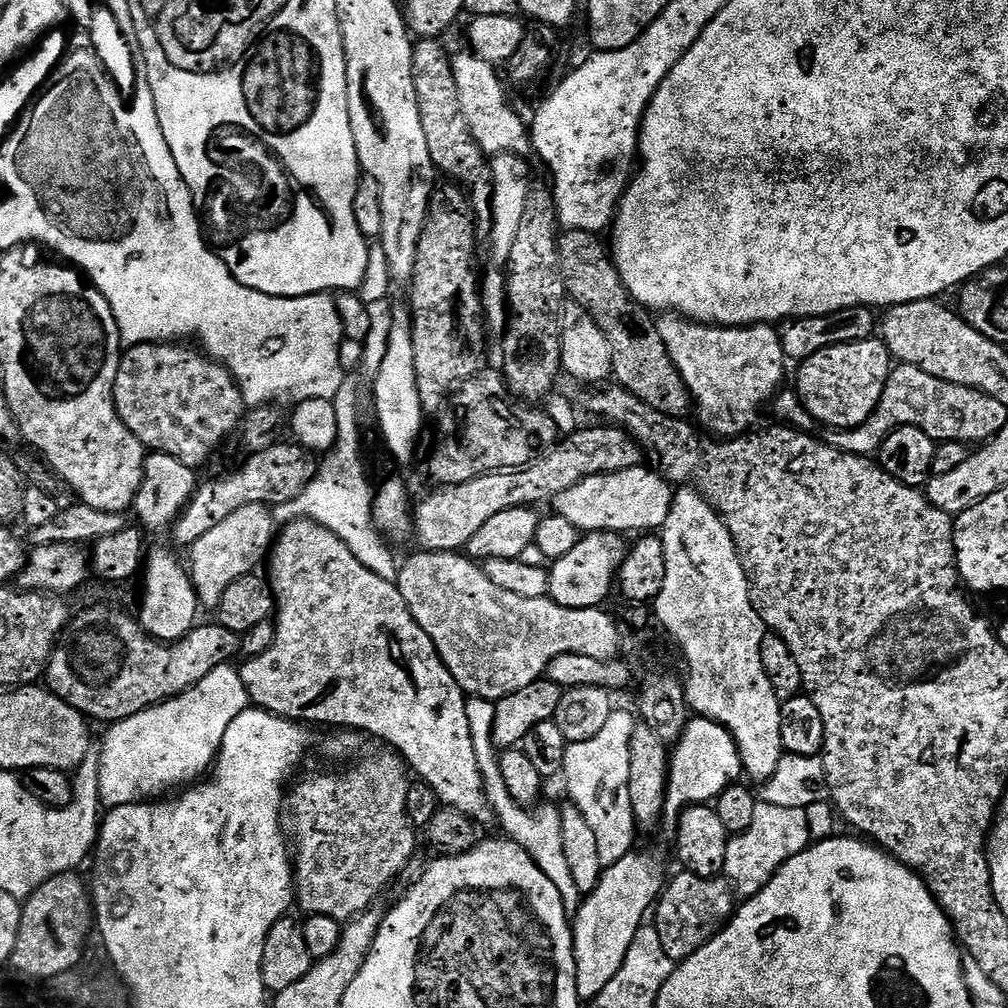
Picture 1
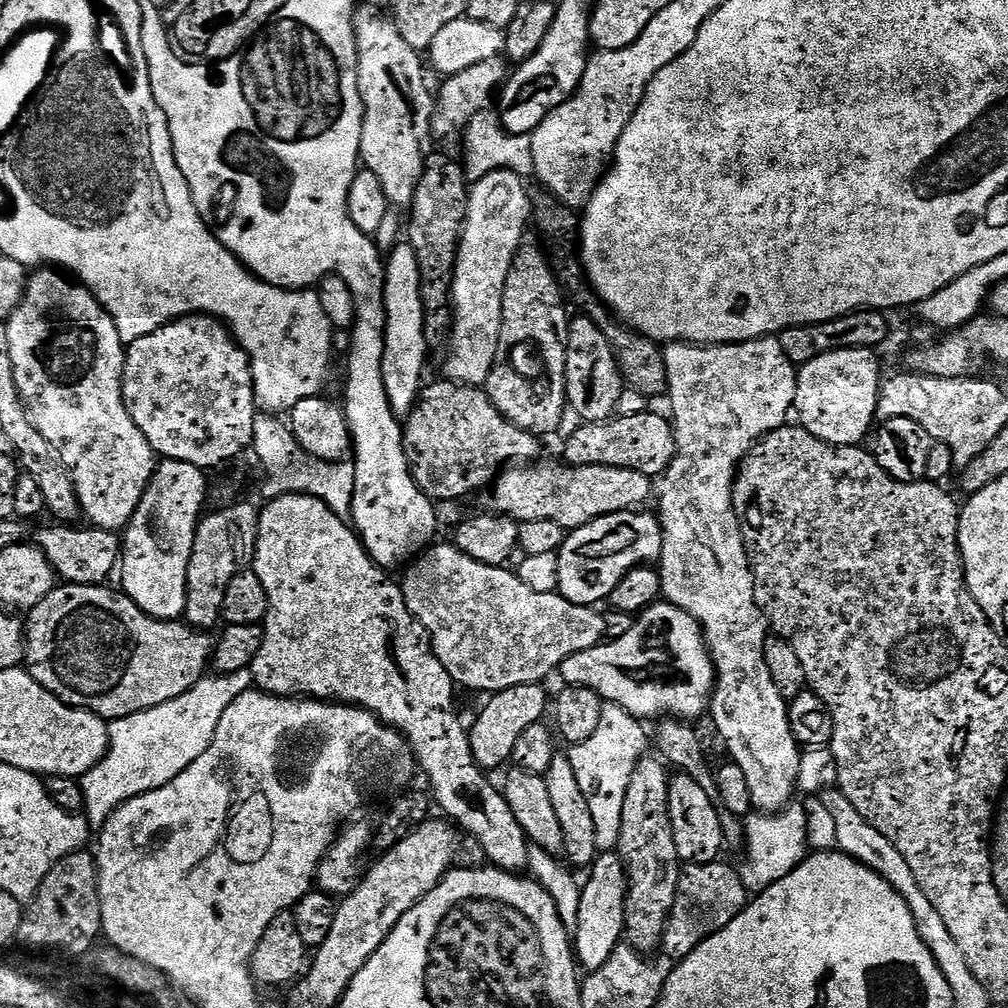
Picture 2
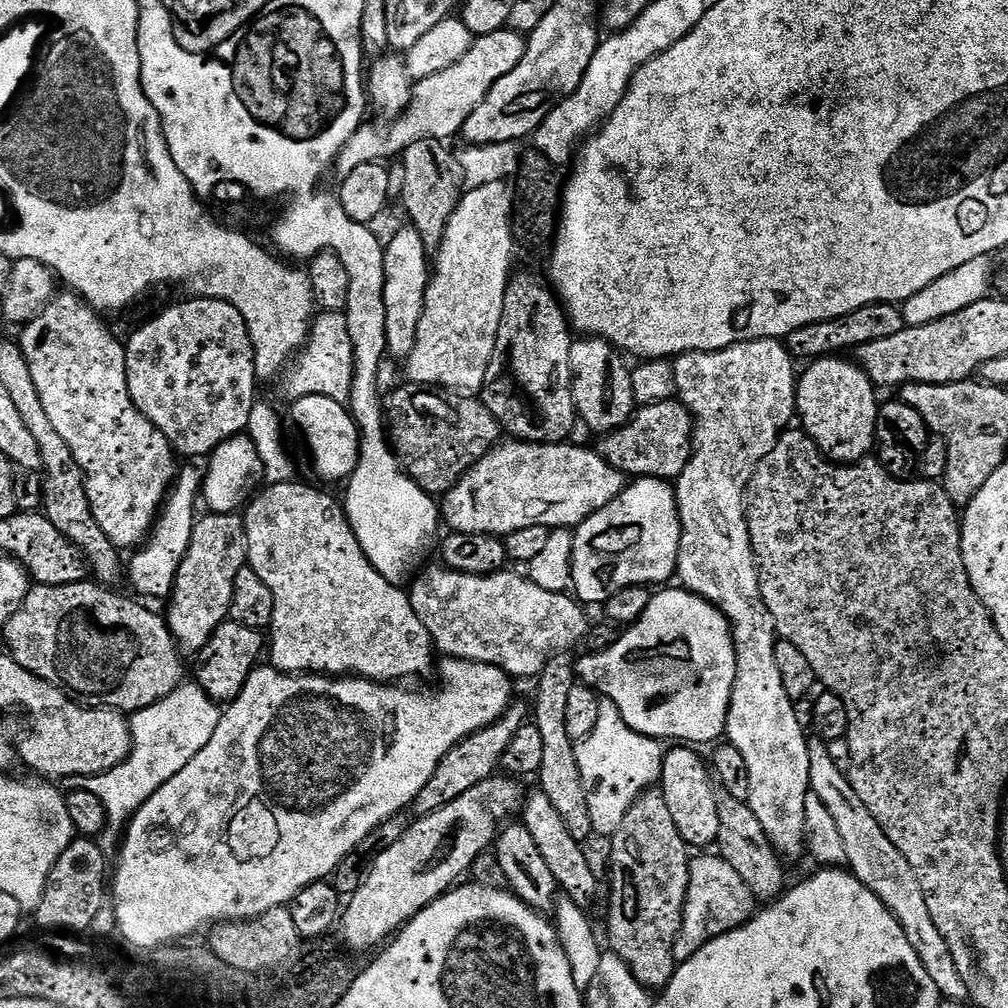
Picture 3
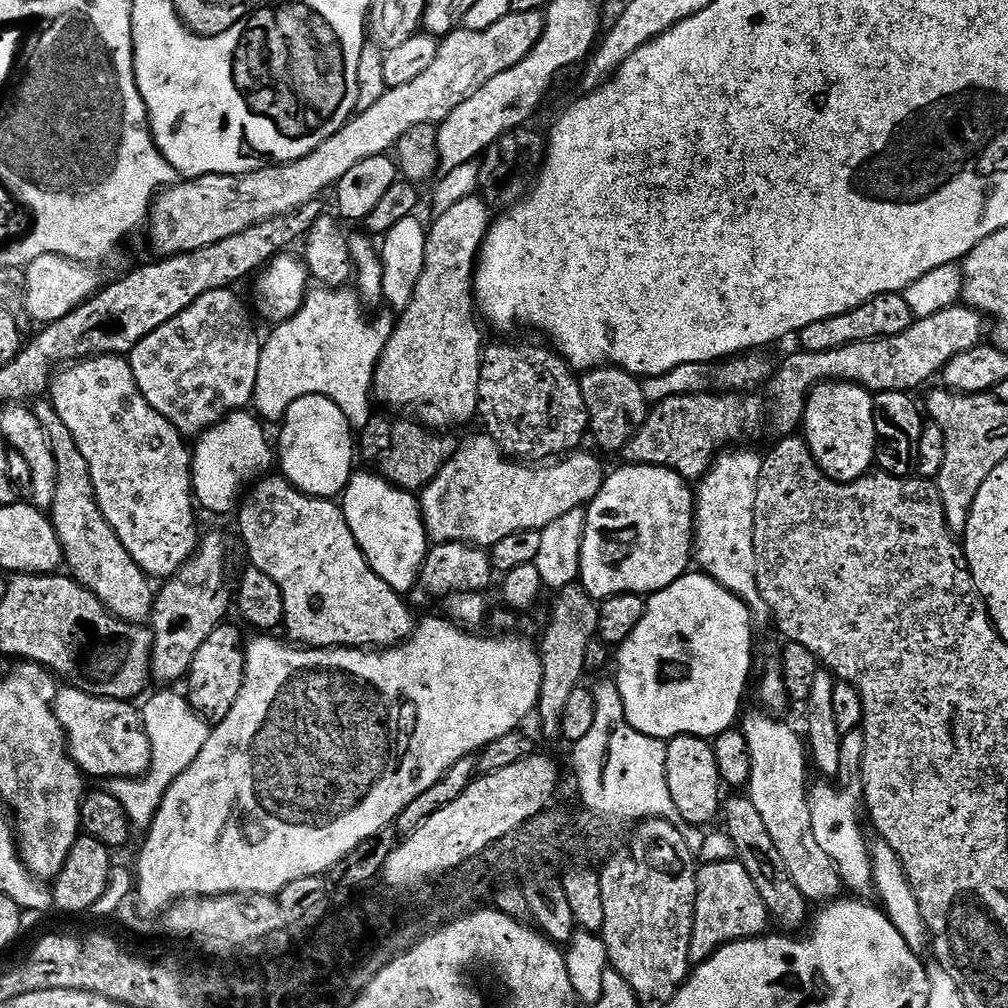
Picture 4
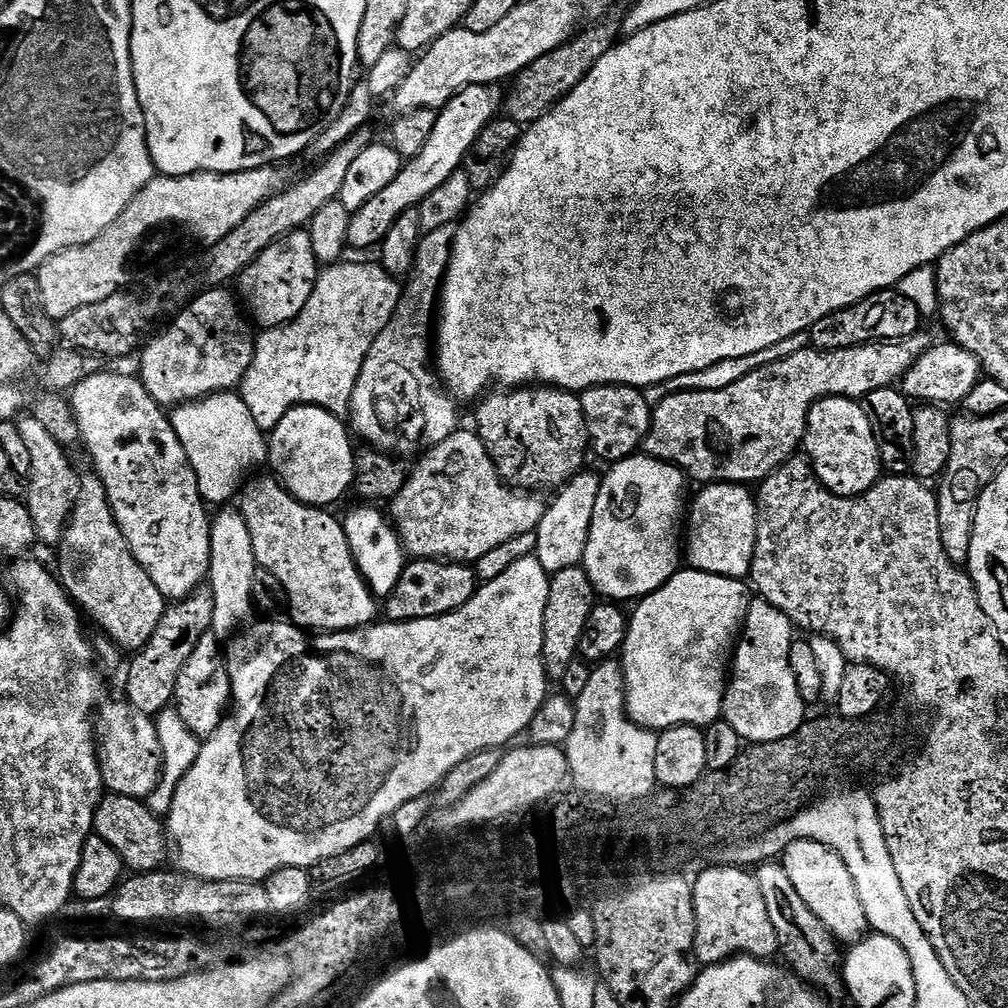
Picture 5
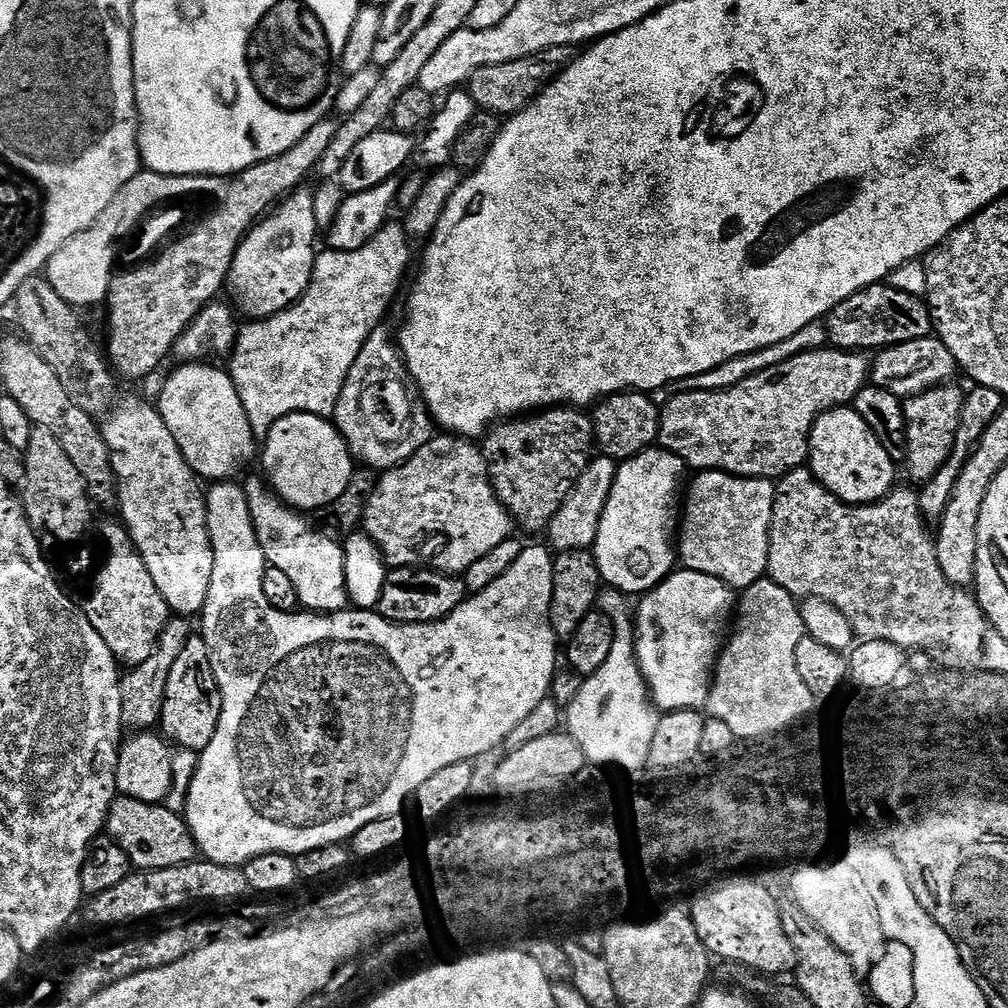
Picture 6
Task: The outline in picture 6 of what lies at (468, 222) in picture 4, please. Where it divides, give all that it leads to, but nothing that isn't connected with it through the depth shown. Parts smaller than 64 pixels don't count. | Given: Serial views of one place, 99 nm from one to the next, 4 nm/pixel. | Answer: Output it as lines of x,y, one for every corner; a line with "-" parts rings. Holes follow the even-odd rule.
388,326
375,328
362,350
358,350
358,358
354,358
354,366
350,366
346,386
342,386
342,394
338,398
334,423
352,453
353,461
369,470
396,468
414,454
418,454
418,450
422,450
422,446
426,446
426,442
432,439
434,421
428,414
419,388
412,381
408,367
404,364
393,329
391,332

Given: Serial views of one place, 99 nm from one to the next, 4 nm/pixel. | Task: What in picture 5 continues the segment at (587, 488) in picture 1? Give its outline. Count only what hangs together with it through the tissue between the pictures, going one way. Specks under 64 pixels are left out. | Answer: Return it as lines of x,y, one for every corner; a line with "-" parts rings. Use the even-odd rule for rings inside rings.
457,430
446,442
427,449
416,462
416,468
414,464
408,473
408,481
390,502
390,519
409,557
471,565
482,558
482,554
502,546
502,542
510,542
510,538
518,538
518,534
535,532
542,522
545,501
540,501
536,497
539,495
531,491
517,490
506,484
475,431

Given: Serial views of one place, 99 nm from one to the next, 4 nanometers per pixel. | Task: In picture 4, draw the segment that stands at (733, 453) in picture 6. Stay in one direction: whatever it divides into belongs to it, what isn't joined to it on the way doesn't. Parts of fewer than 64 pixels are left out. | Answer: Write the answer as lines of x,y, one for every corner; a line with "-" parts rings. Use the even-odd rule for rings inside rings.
957,306
954,308
947,308
946,310
938,310
938,314
930,314
930,318
919,318
908,327
905,332
898,334
897,336
887,336
881,340
859,340
853,344
847,344
842,346
838,350
826,350
825,352
806,352
803,350
796,350
793,356
785,358
781,364
775,369
774,375
766,385
766,391
768,391
768,404
763,400
762,397
756,396
760,394
724,394
728,396
710,396
711,394
701,395
685,395
666,398
660,404
655,405
649,411
648,417
645,420
645,424
641,426
636,434
628,442
626,442
622,451
622,460
624,464
645,464
646,466
655,466
655,468
669,468
670,471
676,472
682,479
689,482
699,482
704,479
704,476
708,472
708,469
712,467
717,455
729,447
728,444
731,440
740,440
743,436
752,436
756,432
756,427
760,423
769,424
777,433
777,437
783,438
785,436
791,436
797,431
804,423
804,411
808,405
808,395
815,390
820,384
827,384
830,380
843,380
845,384
859,384
861,388
868,389
869,392
875,394
877,392
907,392
909,394
915,393
915,388
923,386
927,380
932,380
941,375
944,371
944,367
951,362
954,358
958,358
958,354
966,354
968,350
974,350
979,344
985,339
986,336
986,320
985,317
981,316
980,313
974,311
972,308
967,306

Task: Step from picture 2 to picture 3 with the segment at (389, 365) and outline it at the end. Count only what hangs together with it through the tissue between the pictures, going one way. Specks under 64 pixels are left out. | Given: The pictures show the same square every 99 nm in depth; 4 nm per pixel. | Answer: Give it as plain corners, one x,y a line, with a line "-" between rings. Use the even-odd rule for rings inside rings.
403,226
392,236
392,241
387,241
384,248
384,269
386,270
386,286
384,297
386,298
386,346
387,355
392,356
397,362
408,359
410,350
414,350
414,342
418,332
418,318
422,316
424,309
424,294
428,289
430,275
430,254
424,249
422,238
418,238
418,229
411,226

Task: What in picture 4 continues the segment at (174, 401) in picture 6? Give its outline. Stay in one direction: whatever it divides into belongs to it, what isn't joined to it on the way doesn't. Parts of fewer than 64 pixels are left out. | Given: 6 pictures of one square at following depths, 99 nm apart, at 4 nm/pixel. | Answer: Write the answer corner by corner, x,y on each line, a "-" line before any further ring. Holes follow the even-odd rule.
251,411
232,412
195,441
196,448
194,444
192,452
192,491
195,503
203,511
205,508
220,516
227,512
235,513
246,489
255,485
258,477
269,471
267,468
271,464
273,467
274,444
268,441
263,427
265,425

